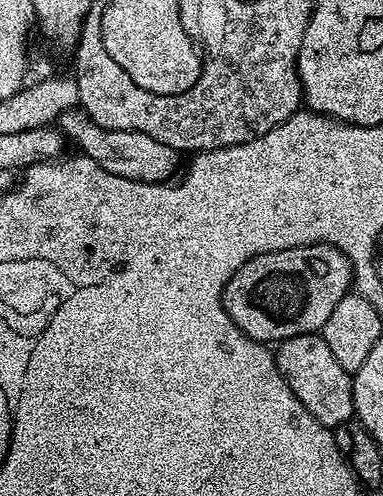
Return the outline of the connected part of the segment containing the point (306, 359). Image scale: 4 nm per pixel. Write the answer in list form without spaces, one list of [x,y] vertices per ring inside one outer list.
[[[311,332],[281,340],[275,345],[274,355],[282,378],[286,378],[298,402],[306,406],[306,410],[316,421],[334,430],[338,425],[353,419],[352,376],[346,370],[342,370],[342,365],[335,360],[330,346],[326,346],[323,335]]]

